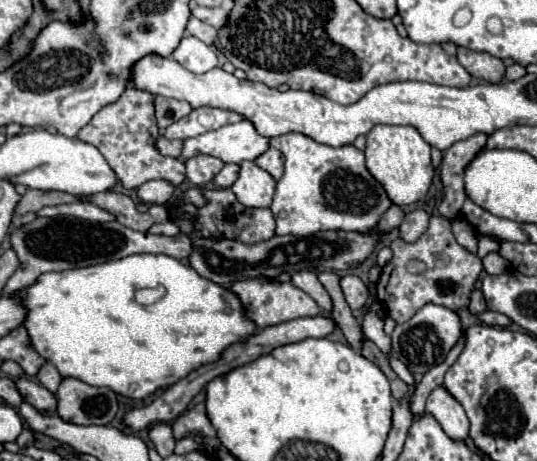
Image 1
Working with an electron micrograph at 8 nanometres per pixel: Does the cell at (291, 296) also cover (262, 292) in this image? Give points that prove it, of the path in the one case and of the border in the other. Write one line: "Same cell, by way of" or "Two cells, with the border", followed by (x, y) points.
Same cell, by way of (282, 290)

